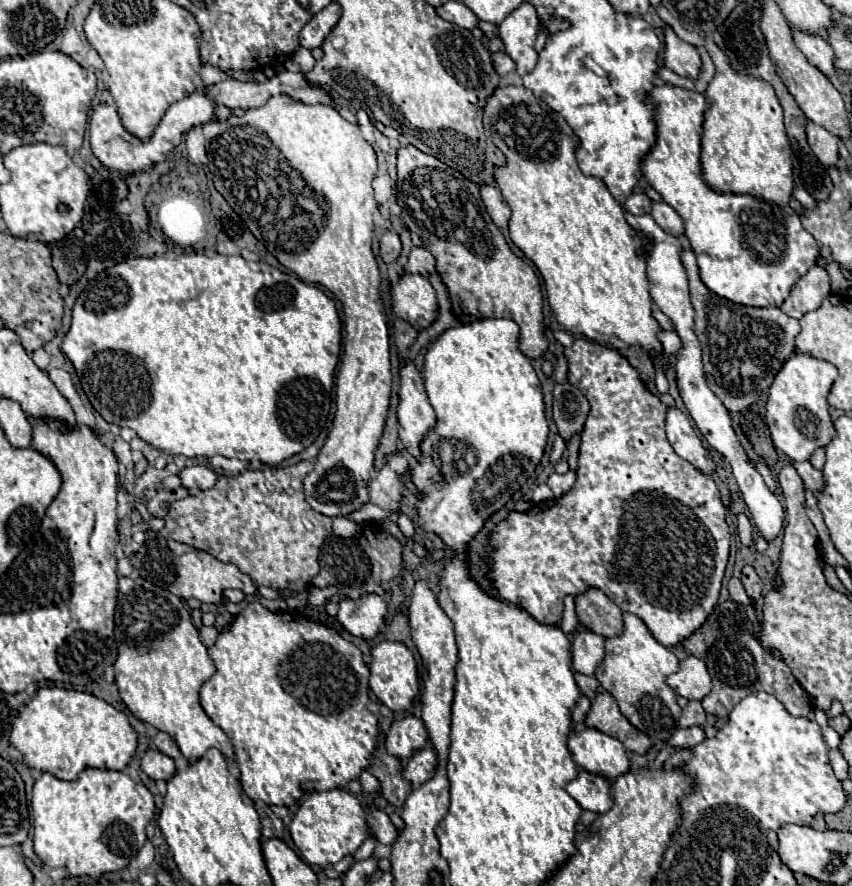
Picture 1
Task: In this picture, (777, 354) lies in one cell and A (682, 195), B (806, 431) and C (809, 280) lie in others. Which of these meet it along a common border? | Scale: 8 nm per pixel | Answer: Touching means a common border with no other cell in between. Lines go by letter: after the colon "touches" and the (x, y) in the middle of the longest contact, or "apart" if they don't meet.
A: touches (722, 296)
B: touches (779, 369)
C: touches (788, 314)

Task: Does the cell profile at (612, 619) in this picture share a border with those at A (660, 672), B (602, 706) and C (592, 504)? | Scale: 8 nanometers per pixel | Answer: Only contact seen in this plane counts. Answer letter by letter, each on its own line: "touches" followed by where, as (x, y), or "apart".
A: touches (619, 631)
B: apart
C: touches (605, 594)

